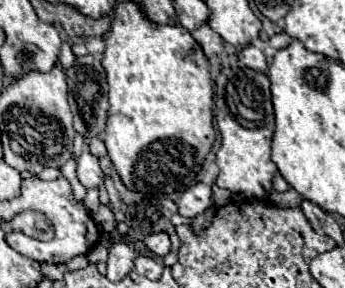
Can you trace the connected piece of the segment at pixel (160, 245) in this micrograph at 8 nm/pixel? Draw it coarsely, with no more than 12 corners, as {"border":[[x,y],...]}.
{"border":[[155,233],[143,241],[159,257],[171,251],[169,235]]}

